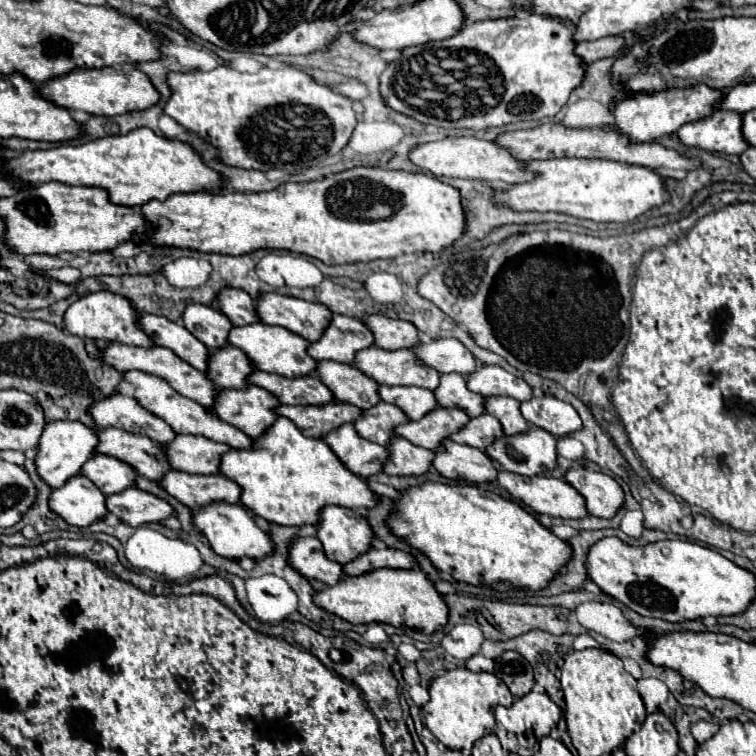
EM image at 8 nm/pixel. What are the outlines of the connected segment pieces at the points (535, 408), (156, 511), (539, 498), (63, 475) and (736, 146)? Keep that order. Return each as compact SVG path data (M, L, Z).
M555 396L531 398L527 402L521 402L519 410L529 424L543 428L557 438L581 428L581 418L575 408Z
M133 486L119 494L107 496L105 504L107 504L107 510L115 514L121 522L135 528L173 516L173 508L165 500Z
M499 470L495 484L505 488L511 494L511 498L521 500L525 506L529 506L531 510L535 510L539 514L557 516L557 518L583 518L583 516L587 516L585 500L565 480L557 480L551 476L531 476L529 478L529 476L519 476L519 474L513 474L507 470Z
M47 422L37 444L37 454L33 458L37 474L51 488L61 488L71 476L81 472L81 466L91 456L95 456L97 442L97 434L81 422Z
M713 112L711 116L683 124L677 130L677 140L687 148L701 148L717 154L741 154L749 148L741 134L739 112Z

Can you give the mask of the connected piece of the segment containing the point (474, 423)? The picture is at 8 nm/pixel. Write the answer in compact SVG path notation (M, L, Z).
M483 412L475 418L469 418L469 422L461 430L453 432L449 438L453 442L483 450L487 444L491 444L491 440L495 440L495 436L501 436L501 434L503 434L503 430L499 428L499 420L495 420L491 414Z

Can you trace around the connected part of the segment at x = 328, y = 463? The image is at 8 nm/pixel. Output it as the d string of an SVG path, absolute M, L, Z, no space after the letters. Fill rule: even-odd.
M277 416L259 438L253 438L249 450L231 448L225 452L219 458L219 474L239 484L239 504L243 508L253 516L281 526L317 524L319 512L327 504L371 508L377 502L377 496L367 488L365 480L349 472L323 440L303 436L299 428L283 416Z

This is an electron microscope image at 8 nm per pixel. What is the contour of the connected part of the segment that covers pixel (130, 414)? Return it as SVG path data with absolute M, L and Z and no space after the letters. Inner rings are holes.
M113 394L107 400L99 400L87 412L93 416L99 428L123 428L133 434L143 434L155 442L167 442L175 438L175 432L167 422L141 408L135 398L123 394Z

